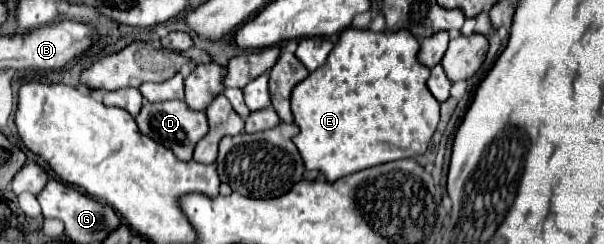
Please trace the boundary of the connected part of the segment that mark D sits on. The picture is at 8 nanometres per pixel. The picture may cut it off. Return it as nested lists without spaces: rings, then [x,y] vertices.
[[[164,101],[164,103],[144,103],[140,115],[136,117],[140,133],[148,135],[156,143],[174,151],[180,161],[190,161],[196,143],[208,133],[208,119],[206,113],[192,111],[186,101]]]

